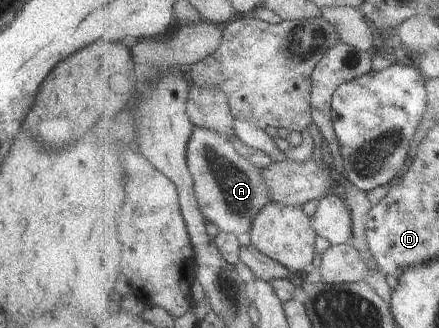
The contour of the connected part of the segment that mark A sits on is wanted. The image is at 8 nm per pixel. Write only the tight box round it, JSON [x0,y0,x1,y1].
[187,126,273,233]

